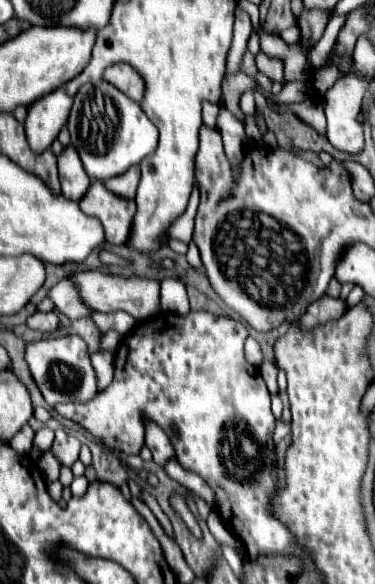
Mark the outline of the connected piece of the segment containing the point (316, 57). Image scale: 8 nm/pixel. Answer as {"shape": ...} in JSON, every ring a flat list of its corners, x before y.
{"shape":[[333,16,333,18,329,20,325,34,323,34,321,40,309,50,309,64,311,64,311,68,321,68,321,66,325,64,325,58,327,58,327,54,331,52,331,48,333,48,333,44,335,44,335,38,337,38,337,32,339,32,343,20,345,20,345,16]]}

